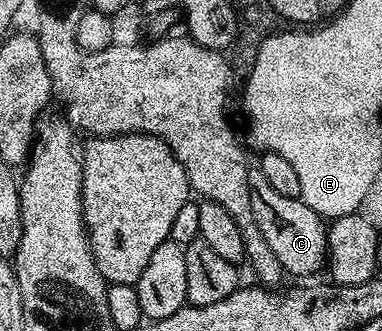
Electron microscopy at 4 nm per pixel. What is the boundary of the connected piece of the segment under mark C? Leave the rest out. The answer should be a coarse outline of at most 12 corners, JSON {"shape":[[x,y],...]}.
{"shape":[[249,168],[253,211],[284,274],[324,268],[324,218]]}

